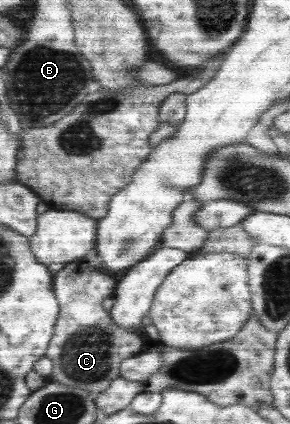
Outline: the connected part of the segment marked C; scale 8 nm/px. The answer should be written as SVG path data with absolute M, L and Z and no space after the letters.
M80 260L65 263L55 274L55 294L62 313L48 345L47 355L53 362L49 380L68 388L88 390L90 395L95 396L104 392L112 380L120 377L123 361L142 352L148 339L141 329L124 329L104 310L102 302L113 296L112 292L120 283L112 273Z

